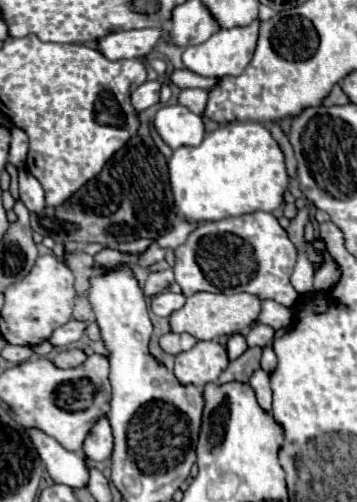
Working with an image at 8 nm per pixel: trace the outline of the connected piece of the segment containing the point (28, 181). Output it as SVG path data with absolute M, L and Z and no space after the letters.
M19 169L19 193L21 193L21 201L29 211L33 213L43 211L45 207L43 187L27 169Z

